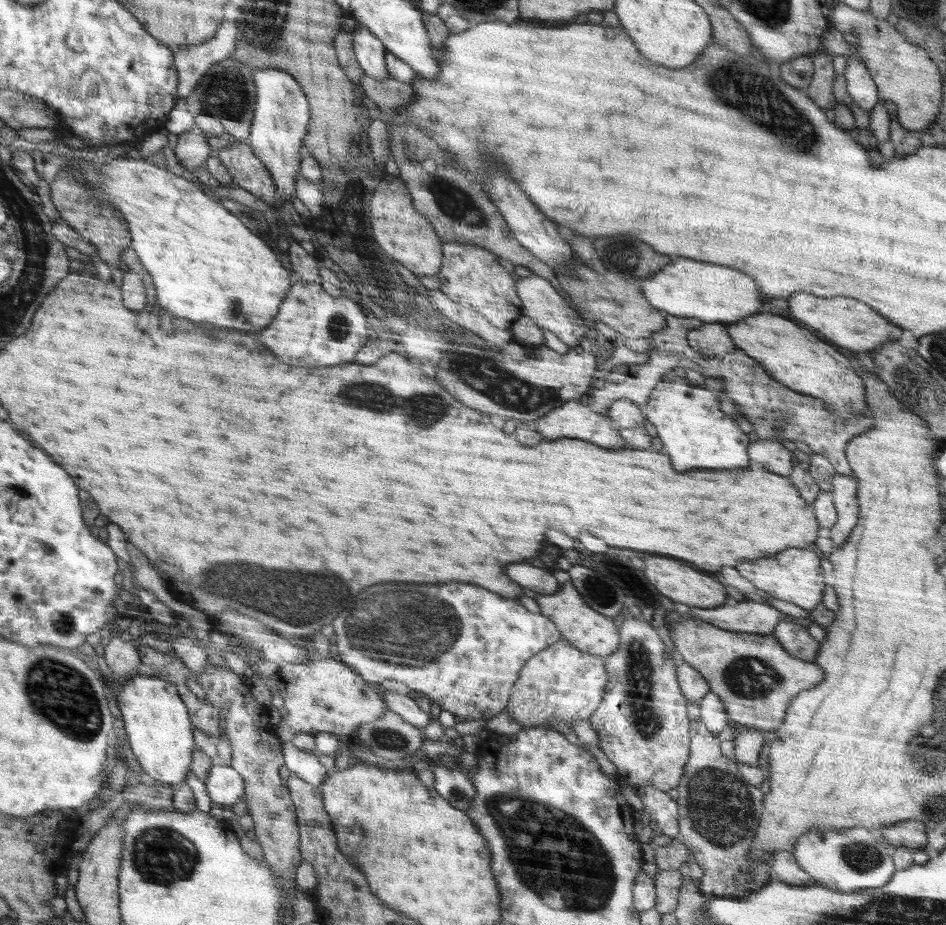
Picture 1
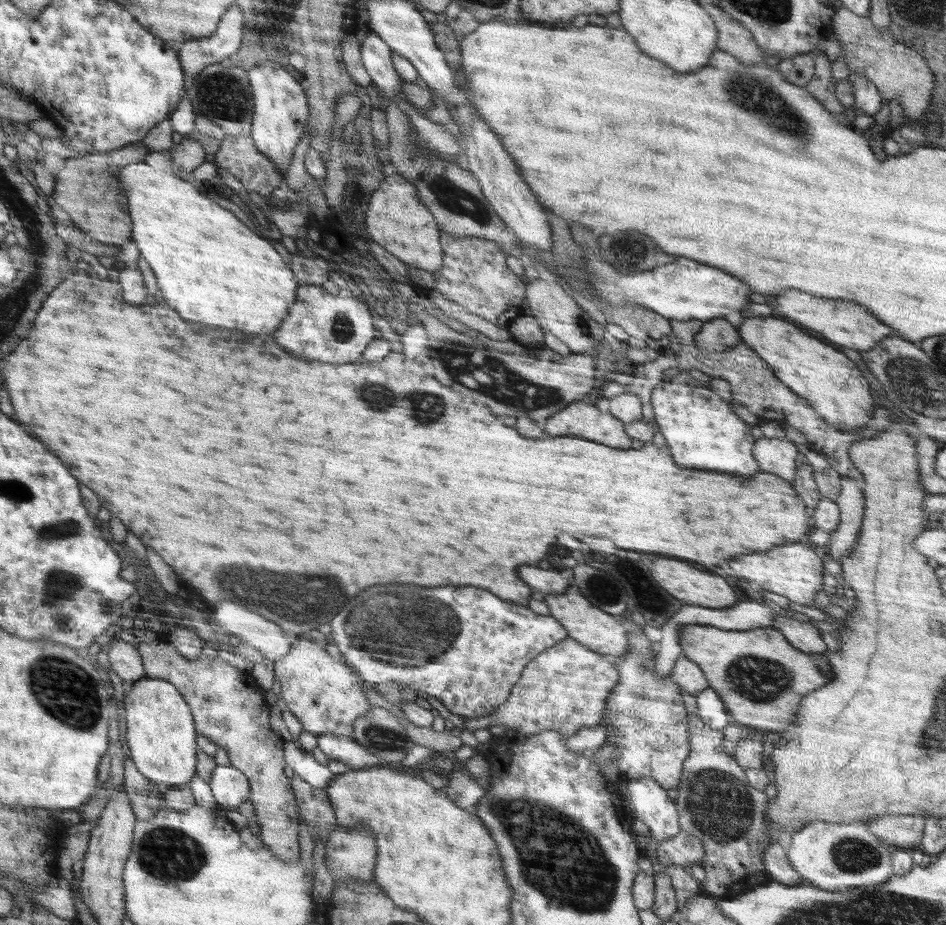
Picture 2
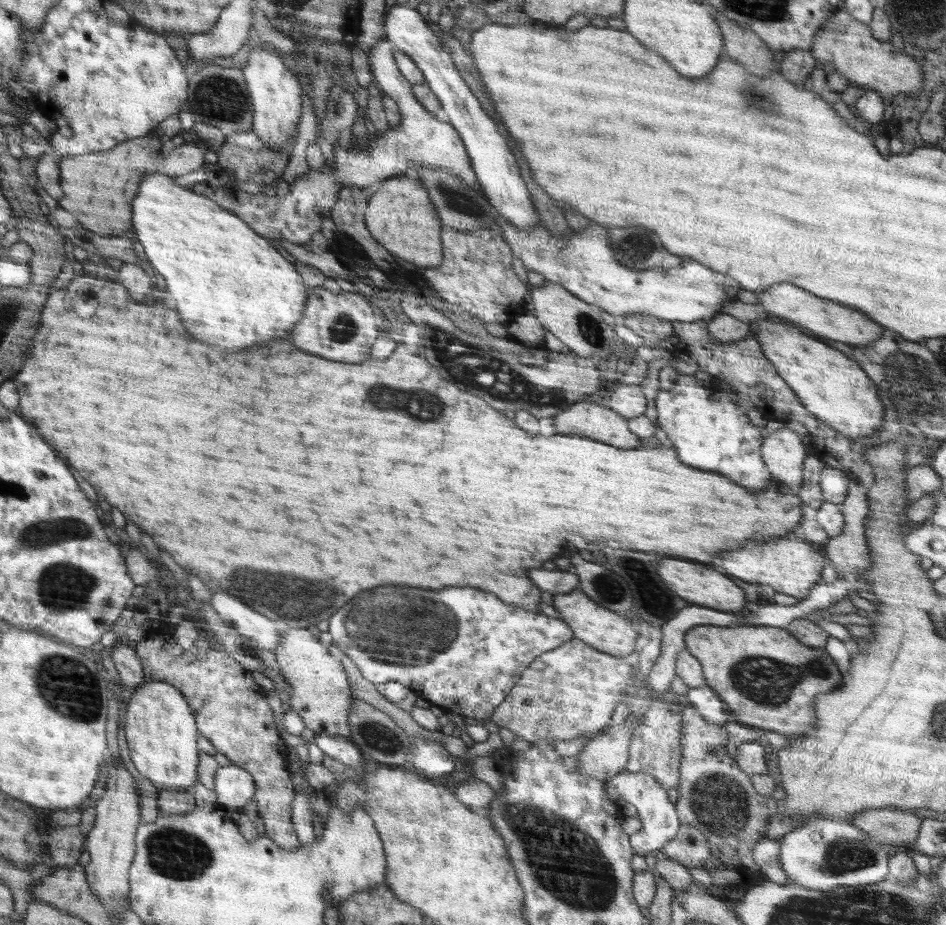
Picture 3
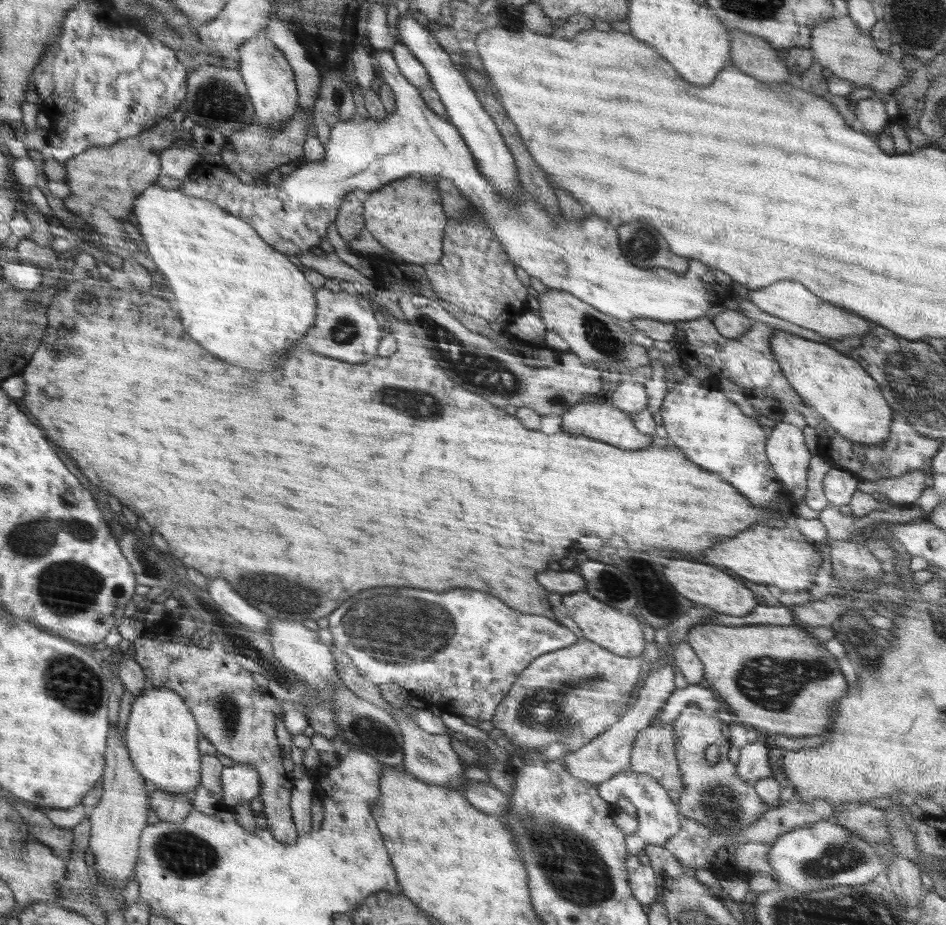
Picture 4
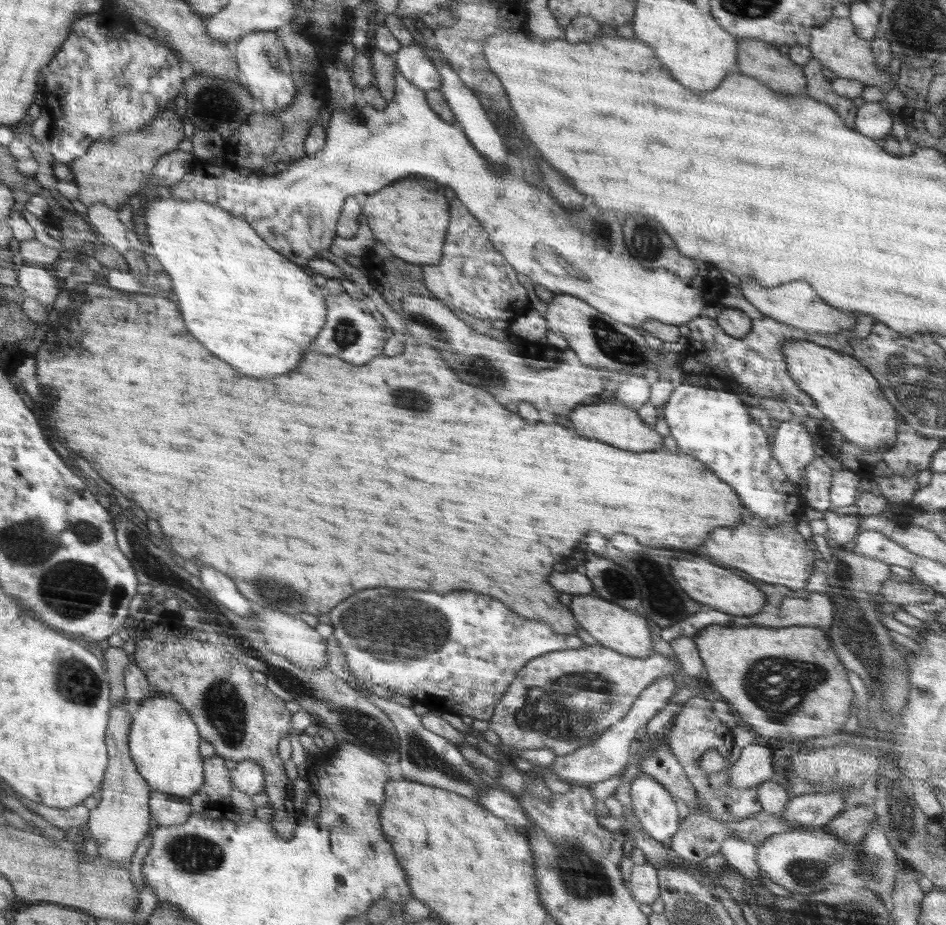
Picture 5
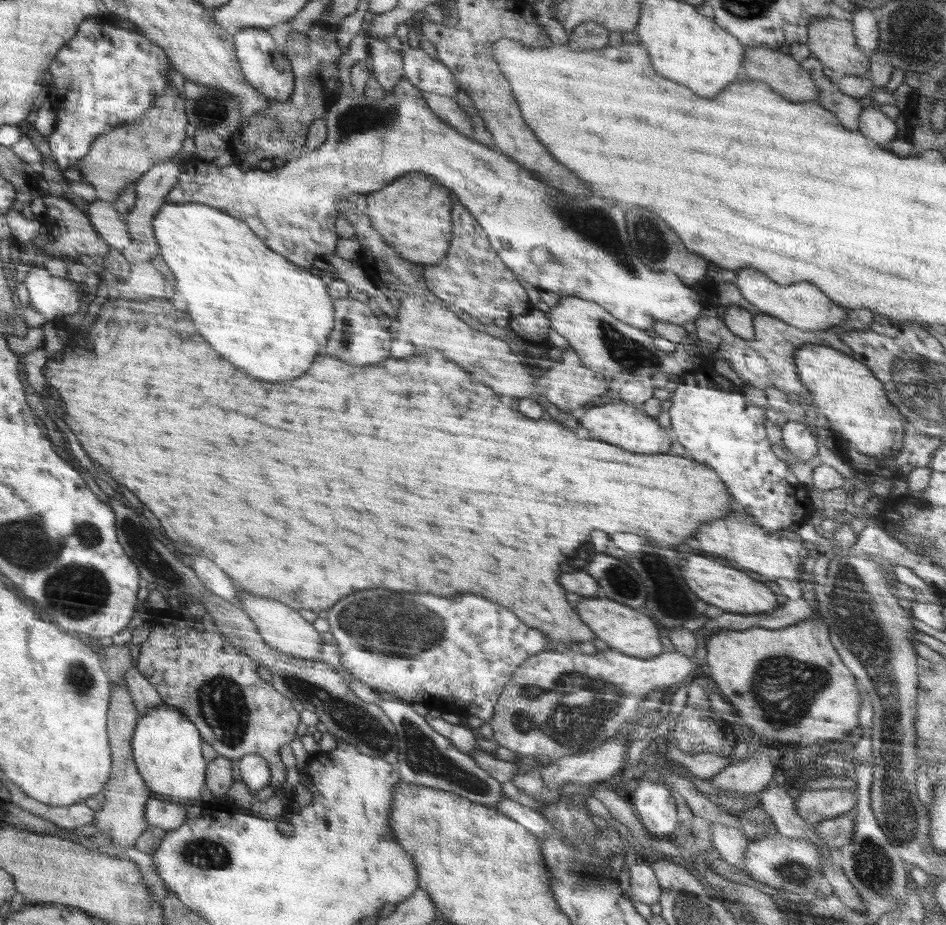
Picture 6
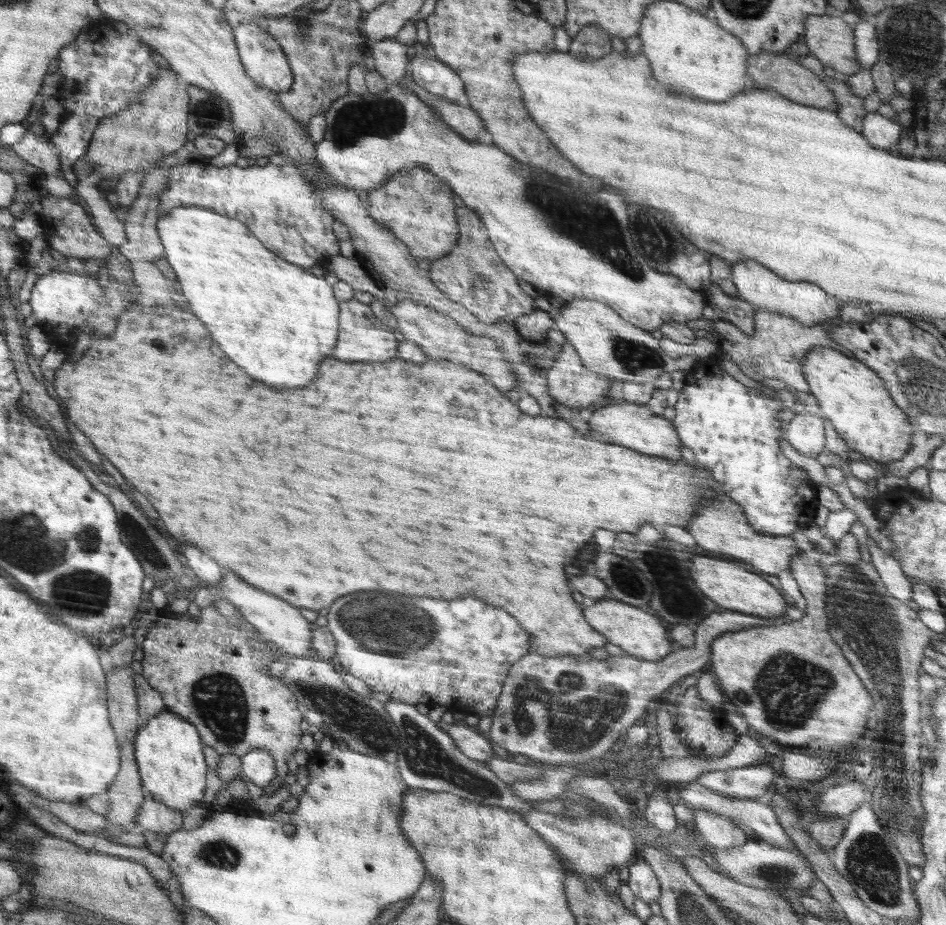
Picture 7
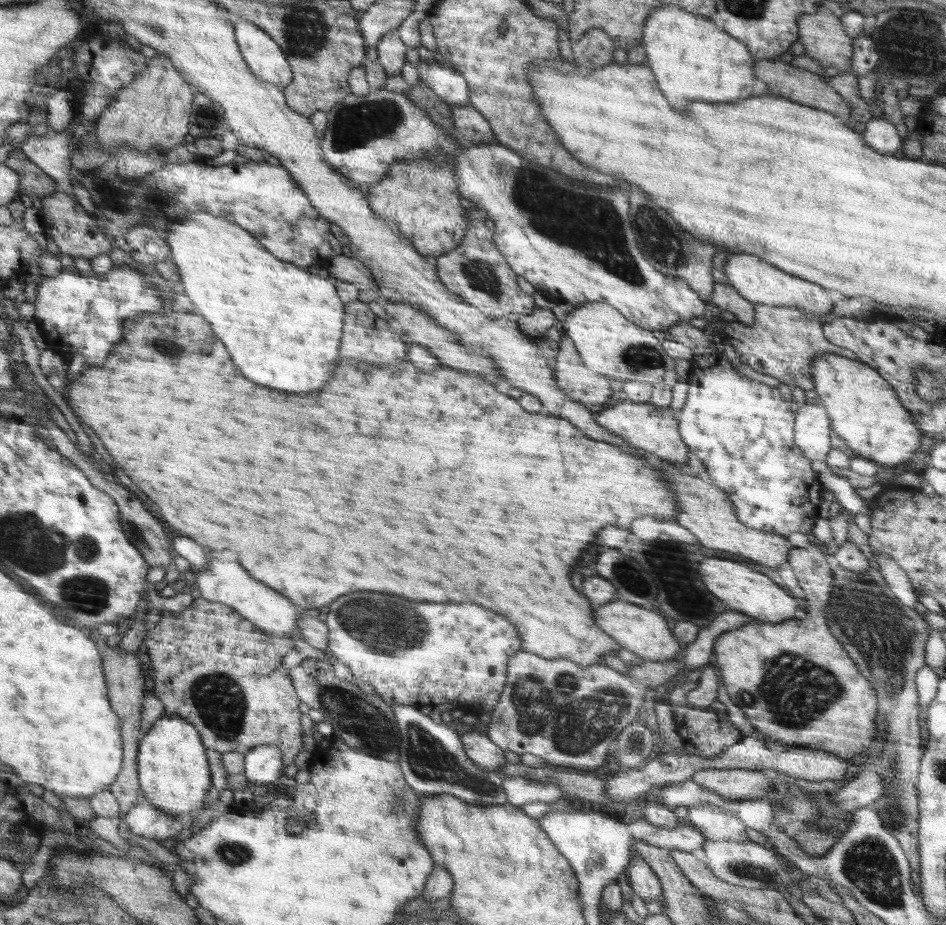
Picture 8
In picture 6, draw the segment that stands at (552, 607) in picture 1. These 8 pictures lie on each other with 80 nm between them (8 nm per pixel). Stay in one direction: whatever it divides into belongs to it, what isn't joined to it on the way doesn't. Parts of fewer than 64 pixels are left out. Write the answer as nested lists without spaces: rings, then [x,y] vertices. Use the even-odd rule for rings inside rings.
[[[606,596],[582,597],[577,607],[581,621],[586,623],[586,626],[594,631],[597,638],[605,641],[610,648],[643,659],[657,657],[662,652],[656,624],[648,616],[638,614],[634,608]]]

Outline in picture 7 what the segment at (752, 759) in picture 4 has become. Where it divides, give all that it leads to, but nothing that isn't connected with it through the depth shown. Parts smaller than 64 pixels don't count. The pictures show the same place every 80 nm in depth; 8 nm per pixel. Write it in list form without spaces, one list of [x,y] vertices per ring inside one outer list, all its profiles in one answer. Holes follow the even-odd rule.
[[[750,765],[723,771],[703,772],[696,781],[721,795],[765,799],[772,784],[772,766]]]

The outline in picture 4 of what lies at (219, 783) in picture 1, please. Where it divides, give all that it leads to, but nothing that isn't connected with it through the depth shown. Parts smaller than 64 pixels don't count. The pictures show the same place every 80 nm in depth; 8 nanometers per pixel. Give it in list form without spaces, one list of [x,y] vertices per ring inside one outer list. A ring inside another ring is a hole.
[[[234,762],[231,766],[224,767],[220,775],[220,784],[222,794],[220,800],[228,807],[236,807],[236,805],[250,804],[255,796],[259,796],[260,779],[258,773],[247,764]]]

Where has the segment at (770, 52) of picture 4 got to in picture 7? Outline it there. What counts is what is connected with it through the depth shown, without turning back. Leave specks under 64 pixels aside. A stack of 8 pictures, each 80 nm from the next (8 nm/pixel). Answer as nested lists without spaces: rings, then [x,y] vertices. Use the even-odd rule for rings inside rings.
[[[764,53],[755,54],[748,60],[748,76],[754,86],[774,89],[784,98],[803,105],[818,107],[829,111],[837,111],[834,95],[816,74],[803,67],[798,60],[787,54]]]

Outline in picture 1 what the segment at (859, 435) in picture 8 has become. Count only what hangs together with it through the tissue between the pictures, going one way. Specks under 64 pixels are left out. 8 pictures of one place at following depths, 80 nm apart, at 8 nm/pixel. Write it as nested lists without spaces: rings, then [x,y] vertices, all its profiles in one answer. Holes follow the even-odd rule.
[[[756,314],[745,321],[728,323],[726,331],[736,349],[746,353],[764,366],[765,371],[778,382],[795,392],[816,398],[834,414],[849,418],[864,416],[864,384],[850,368],[848,358],[836,352],[826,342],[818,340],[804,328],[796,328],[788,318],[774,314]]]

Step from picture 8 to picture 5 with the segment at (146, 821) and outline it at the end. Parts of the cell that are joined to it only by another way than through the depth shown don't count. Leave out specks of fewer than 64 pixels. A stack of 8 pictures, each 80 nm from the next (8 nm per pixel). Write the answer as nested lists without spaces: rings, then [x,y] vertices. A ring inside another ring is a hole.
[[[160,791],[153,792],[150,811],[160,826],[178,826],[192,814],[189,800]]]

